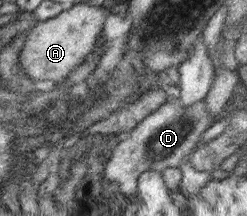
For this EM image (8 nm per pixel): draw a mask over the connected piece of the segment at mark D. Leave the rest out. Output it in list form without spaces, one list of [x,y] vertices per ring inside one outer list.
[[[180,99],[162,103],[123,136],[105,166],[104,178],[108,178],[116,190],[132,199],[137,190],[137,179],[143,172],[161,172],[168,167],[179,167],[182,159],[194,152],[198,140],[214,122],[204,99],[187,107],[180,103]]]

